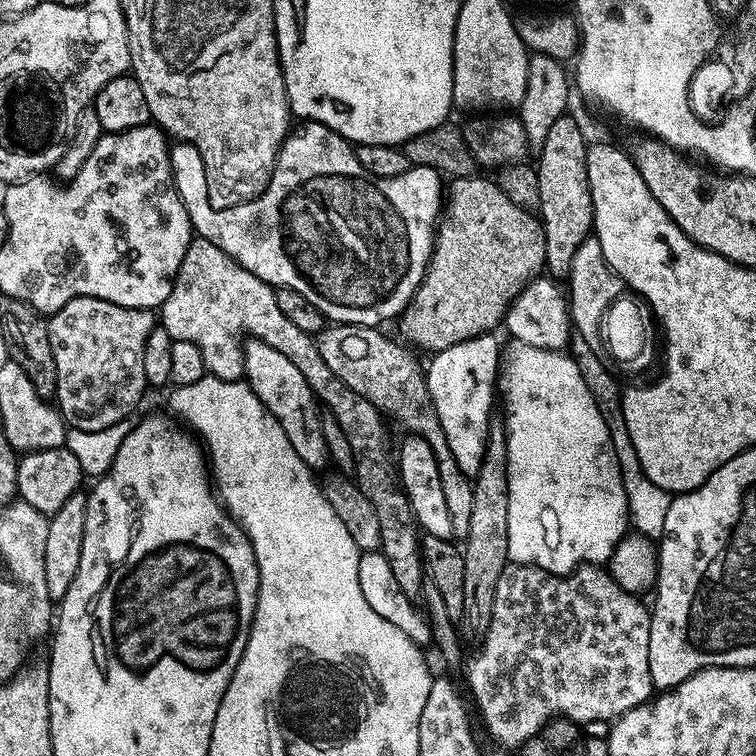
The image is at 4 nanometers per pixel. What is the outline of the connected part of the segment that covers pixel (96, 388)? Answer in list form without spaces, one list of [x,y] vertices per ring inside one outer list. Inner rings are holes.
[[[89,296],[74,298],[66,302],[56,313],[47,317],[48,333],[50,334],[50,350],[54,350],[54,366],[58,370],[56,379],[56,395],[54,403],[60,409],[60,415],[64,418],[64,423],[68,428],[78,430],[106,430],[106,426],[114,426],[114,422],[129,419],[136,408],[136,403],[144,396],[146,385],[142,374],[142,350],[146,346],[146,338],[152,328],[157,327],[158,316],[150,308],[131,308],[130,306],[118,306],[114,302],[106,302],[102,298],[90,298]]]

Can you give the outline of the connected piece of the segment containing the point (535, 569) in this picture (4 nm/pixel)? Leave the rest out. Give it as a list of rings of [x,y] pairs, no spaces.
[[[509,563],[508,567],[502,570],[502,574],[498,578],[498,590],[494,590],[494,606],[492,607],[490,626],[479,641],[478,647],[480,649],[473,656],[471,653],[466,664],[468,680],[472,683],[472,696],[476,699],[476,704],[480,707],[485,722],[488,723],[489,734],[497,740],[495,743],[499,747],[509,750],[519,749],[528,739],[539,733],[547,720],[552,720],[555,716],[565,716],[576,724],[587,726],[587,724],[594,723],[595,720],[615,721],[632,708],[649,703],[654,692],[650,678],[650,622],[652,614],[649,605],[643,604],[640,600],[642,599],[639,595],[619,588],[609,572],[600,566],[581,566],[569,576],[555,576],[538,566],[530,566],[529,564]]]

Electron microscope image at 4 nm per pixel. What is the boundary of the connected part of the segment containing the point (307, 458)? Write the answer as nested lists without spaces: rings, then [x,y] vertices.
[[[245,339],[242,344],[244,350],[244,375],[252,393],[266,406],[266,410],[282,426],[290,446],[298,453],[298,458],[306,462],[306,466],[313,470],[328,468],[326,438],[323,437],[322,412],[311,386],[302,378],[302,370],[286,358],[286,354],[278,354],[274,346],[266,346],[261,340]]]

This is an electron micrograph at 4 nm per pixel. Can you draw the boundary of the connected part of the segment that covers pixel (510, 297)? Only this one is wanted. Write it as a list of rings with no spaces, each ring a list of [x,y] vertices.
[[[484,174],[457,176],[447,185],[428,269],[411,302],[398,317],[399,339],[427,354],[441,352],[458,342],[496,330],[492,328],[499,329],[516,295],[545,271],[546,234],[539,215],[510,202],[495,179],[487,180],[480,175]]]

